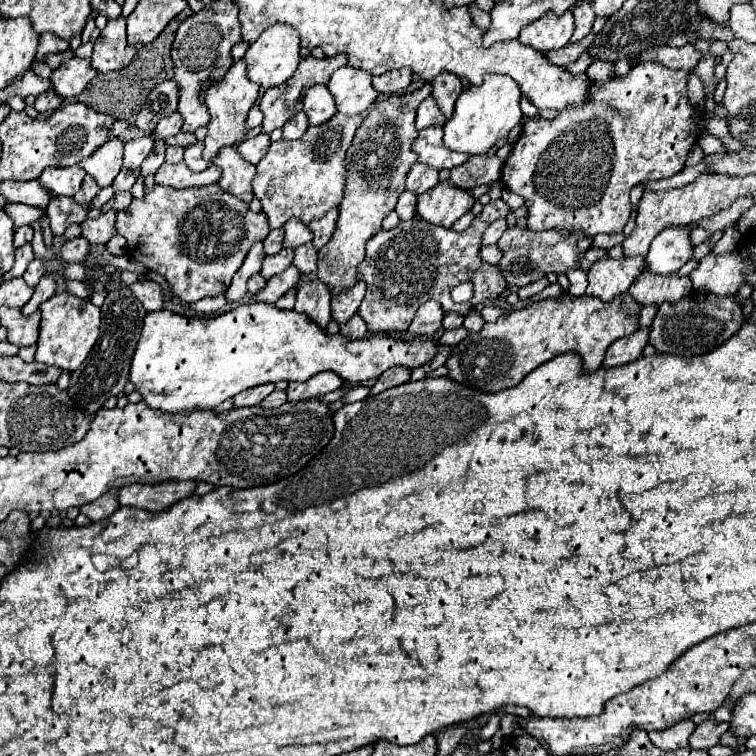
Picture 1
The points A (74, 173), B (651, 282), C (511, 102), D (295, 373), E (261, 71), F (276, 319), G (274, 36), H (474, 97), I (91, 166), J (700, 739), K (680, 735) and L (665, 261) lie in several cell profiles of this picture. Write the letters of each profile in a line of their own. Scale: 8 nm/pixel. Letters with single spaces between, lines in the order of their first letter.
A
B
C H
D F
E G
I
J
K
L

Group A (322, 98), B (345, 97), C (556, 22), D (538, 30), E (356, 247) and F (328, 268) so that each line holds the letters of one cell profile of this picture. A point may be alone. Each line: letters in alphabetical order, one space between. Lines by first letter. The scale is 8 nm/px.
A
B
C D
E F

